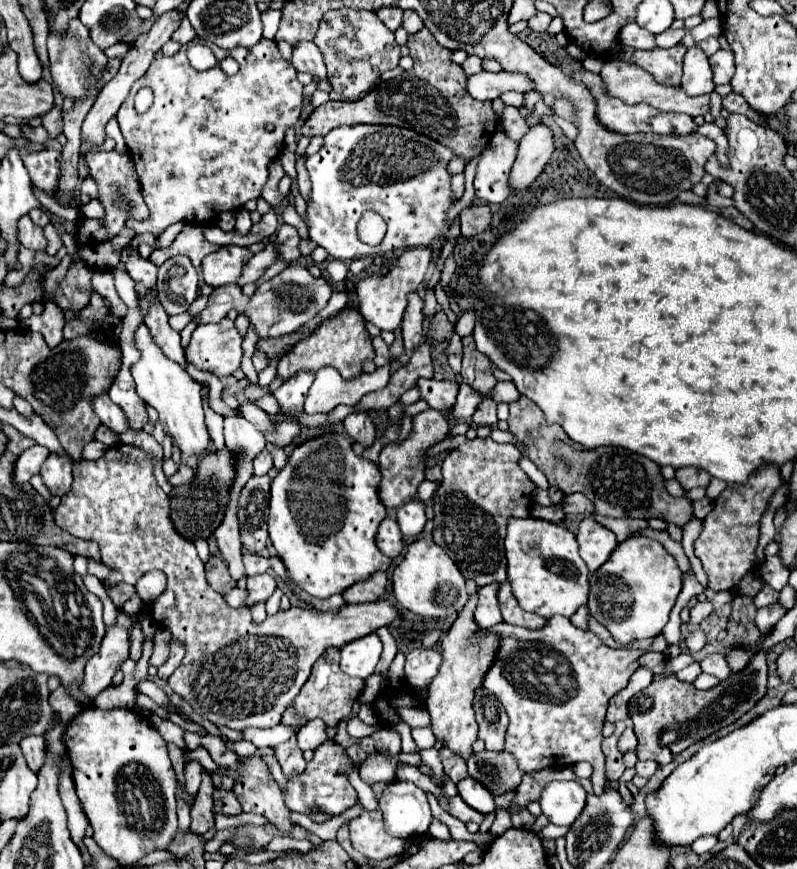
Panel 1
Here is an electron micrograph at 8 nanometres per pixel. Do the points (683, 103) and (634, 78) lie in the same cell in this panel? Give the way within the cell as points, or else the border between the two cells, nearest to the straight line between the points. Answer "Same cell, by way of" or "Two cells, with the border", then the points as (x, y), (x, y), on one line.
Same cell, by way of (662, 95)

